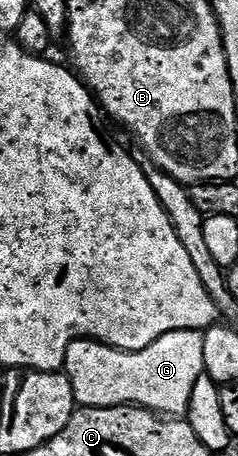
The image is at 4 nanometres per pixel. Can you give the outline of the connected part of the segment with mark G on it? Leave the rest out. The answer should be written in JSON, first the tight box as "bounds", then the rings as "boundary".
{"bounds":[64,331,204,418],"boundary":[[[201,331],[164,334],[139,352],[125,352],[98,340],[77,340],[68,346],[64,371],[72,382],[78,408],[111,408],[134,404],[167,418],[185,417],[196,378],[204,375],[204,338]]]}

